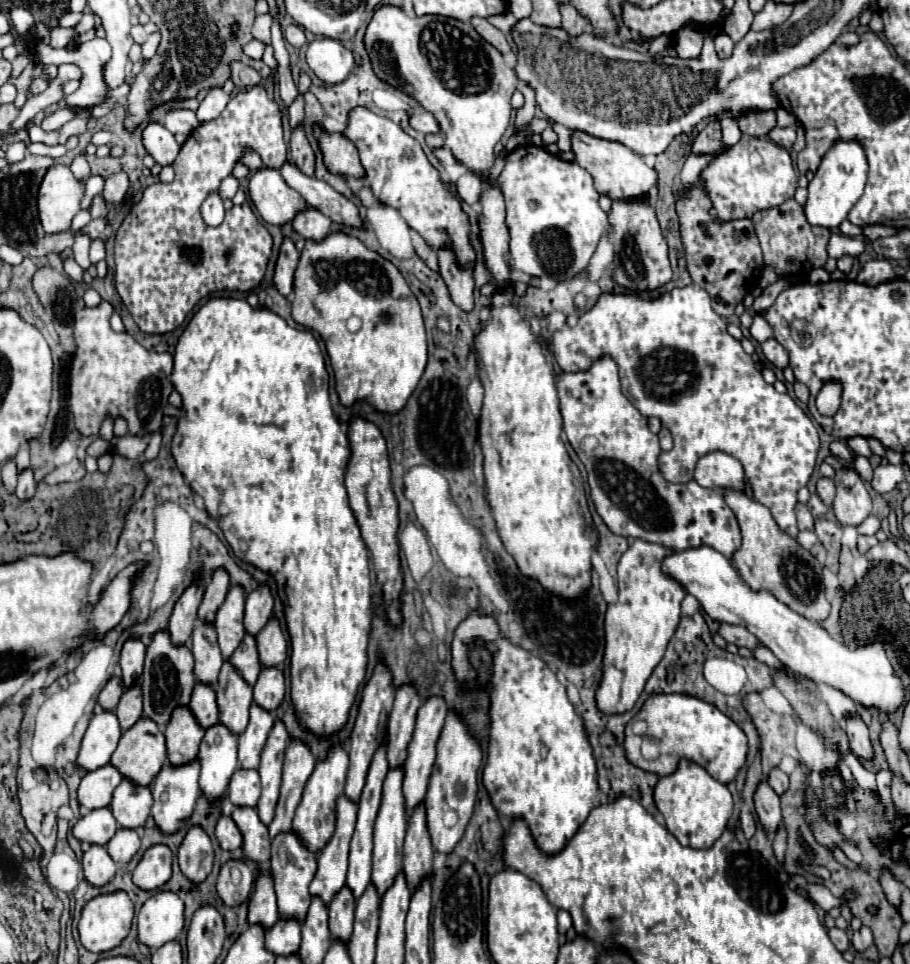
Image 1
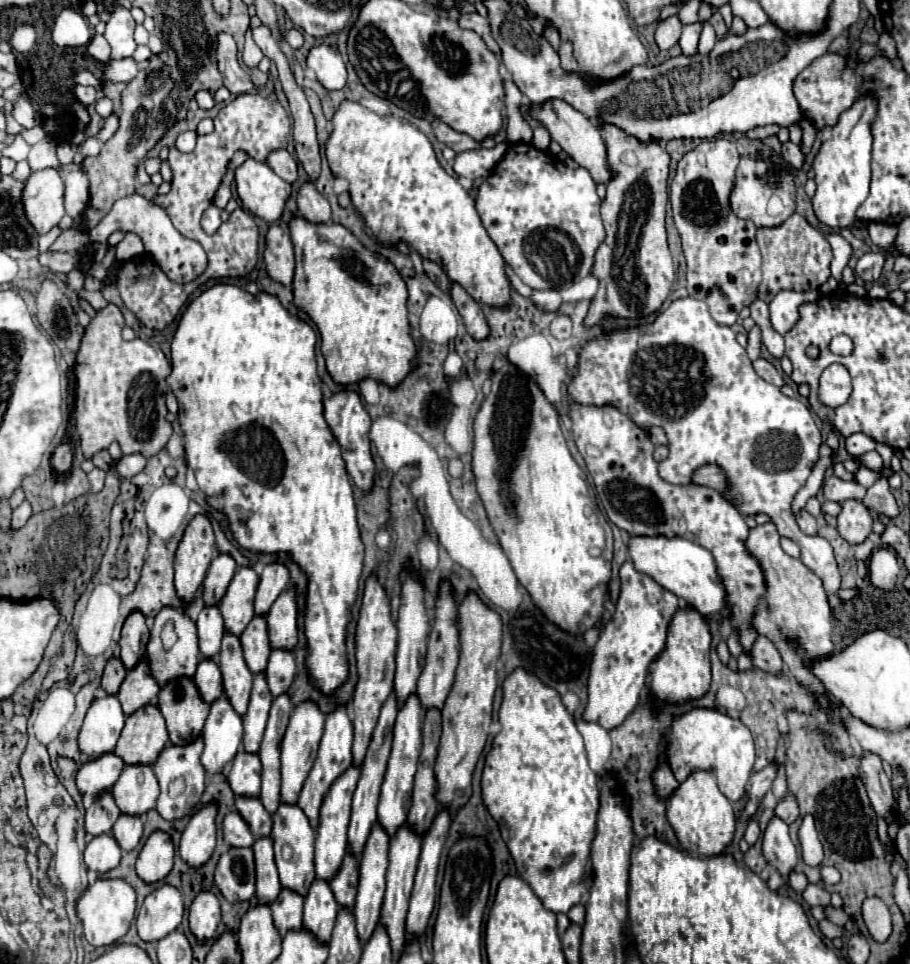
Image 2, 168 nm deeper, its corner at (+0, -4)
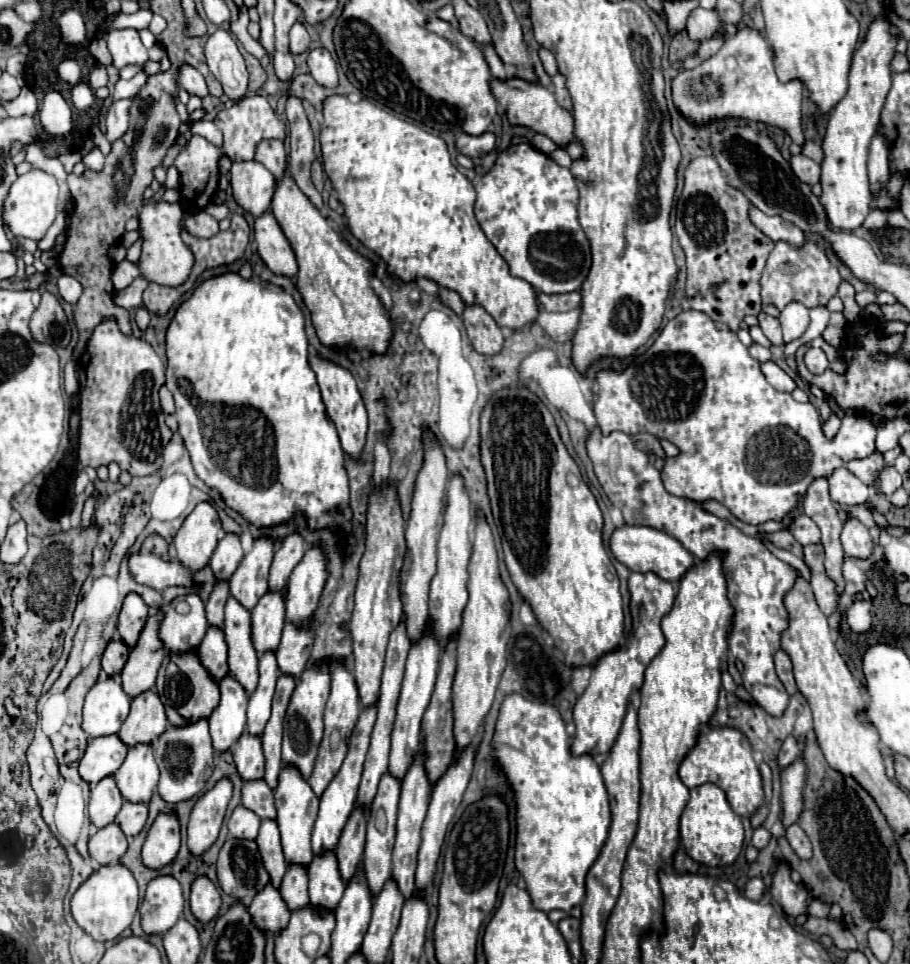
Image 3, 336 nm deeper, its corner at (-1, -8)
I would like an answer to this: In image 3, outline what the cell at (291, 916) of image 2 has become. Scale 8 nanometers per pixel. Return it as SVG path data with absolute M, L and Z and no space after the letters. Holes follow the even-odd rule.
M289 866L287 874L283 876L283 884L281 884L279 892L281 892L281 896L285 896L285 904L289 904L291 912L295 912L297 908L305 908L305 904L309 904L305 868Z

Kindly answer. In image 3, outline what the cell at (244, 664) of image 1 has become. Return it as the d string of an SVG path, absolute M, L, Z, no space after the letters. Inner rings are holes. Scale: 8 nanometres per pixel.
M267 592L251 612L253 646L259 654L275 652L285 626L285 598L281 592Z

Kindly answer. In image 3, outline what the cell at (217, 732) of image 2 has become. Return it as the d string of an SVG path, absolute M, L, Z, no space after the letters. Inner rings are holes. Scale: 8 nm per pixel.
M225 676L219 682L219 688L221 688L219 706L209 716L209 730L215 754L227 752L245 732L247 724L245 710L249 702L249 696L243 690L243 686L231 676Z

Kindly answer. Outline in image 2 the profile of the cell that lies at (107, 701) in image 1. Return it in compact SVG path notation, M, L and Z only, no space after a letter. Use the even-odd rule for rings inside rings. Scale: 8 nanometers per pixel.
M110 658L106 662L106 668L104 668L104 674L102 674L102 686L108 694L116 694L122 680L126 676L126 668L122 664L120 658Z

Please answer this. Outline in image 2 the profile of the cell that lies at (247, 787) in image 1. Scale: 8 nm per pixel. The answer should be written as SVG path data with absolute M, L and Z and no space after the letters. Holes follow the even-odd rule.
M238 750L232 760L228 774L230 786L238 796L258 796L260 794L260 758L258 754Z

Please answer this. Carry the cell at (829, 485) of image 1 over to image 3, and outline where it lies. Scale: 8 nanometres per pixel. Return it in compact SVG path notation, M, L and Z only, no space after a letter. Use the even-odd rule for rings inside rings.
M837 468L829 478L829 494L831 500L841 506L865 504L869 498L869 488L857 480L847 468Z

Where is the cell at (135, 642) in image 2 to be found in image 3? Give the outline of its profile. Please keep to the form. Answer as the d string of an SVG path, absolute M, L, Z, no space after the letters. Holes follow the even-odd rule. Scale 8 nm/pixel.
M129 594L123 602L123 608L119 614L119 626L117 626L125 646L135 648L135 644L145 628L145 620L147 620L145 602L137 594Z

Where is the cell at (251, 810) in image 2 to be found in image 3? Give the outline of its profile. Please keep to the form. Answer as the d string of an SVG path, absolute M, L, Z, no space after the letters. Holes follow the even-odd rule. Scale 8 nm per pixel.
M251 780L243 784L241 790L241 804L255 812L259 818L275 820L275 804L273 804L273 790L265 784L265 780Z

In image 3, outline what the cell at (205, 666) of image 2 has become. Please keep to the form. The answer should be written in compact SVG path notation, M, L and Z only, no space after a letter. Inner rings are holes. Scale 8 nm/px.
M209 628L201 646L199 646L199 660L203 668L213 676L213 680L221 682L229 668L227 668L227 644L221 628Z

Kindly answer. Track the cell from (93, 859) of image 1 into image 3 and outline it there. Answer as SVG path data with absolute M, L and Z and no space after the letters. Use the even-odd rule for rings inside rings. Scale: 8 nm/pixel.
M115 822L97 830L97 834L89 838L89 856L99 866L119 862L125 852L127 852L127 838Z

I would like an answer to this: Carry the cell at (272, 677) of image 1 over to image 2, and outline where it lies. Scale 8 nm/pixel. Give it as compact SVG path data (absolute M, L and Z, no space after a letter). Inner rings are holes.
M274 648L266 666L266 678L272 696L286 692L296 676L296 658L292 650Z

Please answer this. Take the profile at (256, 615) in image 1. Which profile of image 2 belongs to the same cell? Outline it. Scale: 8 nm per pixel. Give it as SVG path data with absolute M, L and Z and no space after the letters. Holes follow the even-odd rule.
M282 562L266 564L260 574L258 592L254 598L256 612L268 612L270 606L274 604L274 600L280 596L280 592L284 592L284 588L288 588L288 582L290 582L290 572Z

